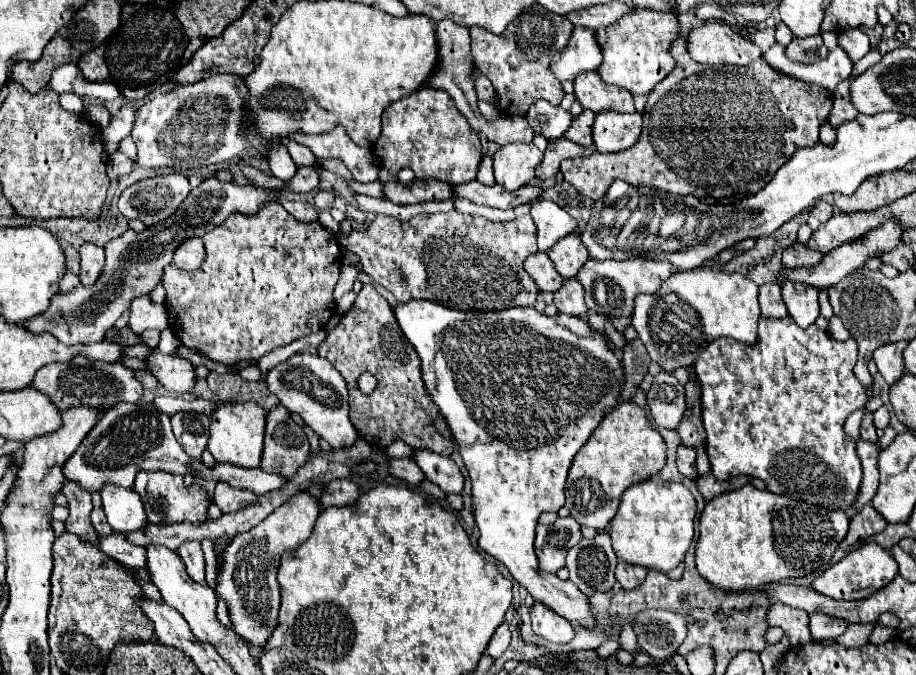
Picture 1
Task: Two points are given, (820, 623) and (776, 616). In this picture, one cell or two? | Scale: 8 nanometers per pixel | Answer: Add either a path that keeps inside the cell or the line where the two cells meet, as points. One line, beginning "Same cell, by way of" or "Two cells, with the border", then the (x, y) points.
Two cells, with the border (809, 615), (809, 630), (813, 640)

